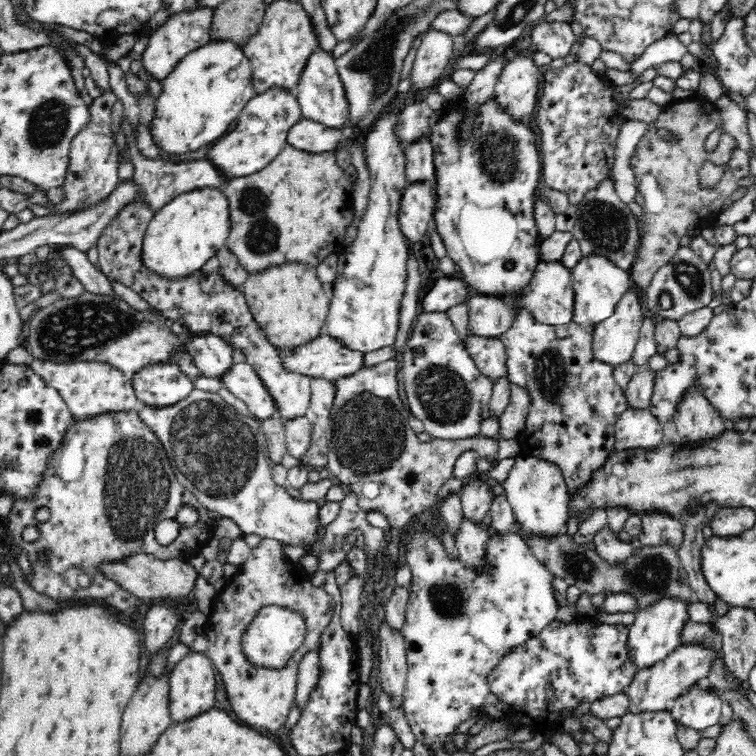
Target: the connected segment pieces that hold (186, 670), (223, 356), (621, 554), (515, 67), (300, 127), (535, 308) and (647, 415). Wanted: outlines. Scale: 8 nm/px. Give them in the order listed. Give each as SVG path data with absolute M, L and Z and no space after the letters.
M191 651L181 659L170 675L171 722L187 721L196 715L205 713L216 702L216 668L208 655Z
M195 334L192 336L190 353L201 375L221 380L235 363L233 349L219 336Z
M607 525L597 532L594 537L594 545L597 554L602 557L609 566L620 566L634 554L632 546L627 539L620 539L612 534Z
M520 52L506 64L496 83L494 96L510 115L524 119L532 114L534 104L539 98L538 84L538 66L530 58L529 52Z
M302 119L291 129L287 143L311 153L336 151L338 144L348 140L341 130L332 129L310 119Z
M540 261L524 296L523 308L530 311L535 321L550 326L568 324L574 316L575 292L571 280L571 269L561 261Z
M628 406L615 424L614 449L660 447L663 442L662 422L648 408Z

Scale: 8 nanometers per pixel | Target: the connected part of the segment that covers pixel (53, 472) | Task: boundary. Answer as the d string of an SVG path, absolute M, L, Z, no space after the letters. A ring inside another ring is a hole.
M138 408L101 412L84 418L73 417L60 446L48 455L47 462L48 468L44 470L36 492L33 492L30 498L15 500L7 520L15 544L27 552L28 560L32 564L33 574L30 582L32 588L38 593L56 598L56 602L94 598L96 601L111 605L120 615L128 615L130 618L132 613L139 611L143 602L124 590L117 582L97 572L96 565L102 561L115 561L136 553L153 554L162 560L190 559L214 536L208 510L199 504L192 492L179 484L162 441L158 439L158 435L152 431L150 425L144 422ZM42 507L50 510L50 518L46 522L38 522L35 519L36 511ZM183 507L194 509L198 520L188 528L180 528L180 535L171 544L166 546L159 544L154 535L154 526L161 520L176 518L176 514ZM30 526L34 526L40 534L38 540L34 542L26 542L22 538L22 532ZM81 574L90 575L90 584L86 588L78 585L78 576Z

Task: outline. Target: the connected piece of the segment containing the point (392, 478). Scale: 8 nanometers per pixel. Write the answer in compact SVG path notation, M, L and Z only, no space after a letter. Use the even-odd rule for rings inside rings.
M388 359L334 381L327 454L330 477L358 496L364 512L381 512L397 529L408 526L418 513L438 503L438 492L453 476L455 460L462 452L474 449L480 457L496 457L496 438L517 439L532 408L530 391L511 383L510 406L496 417L489 431L471 439L430 438L420 442L408 421L410 411L406 410L398 392L399 375L398 362Z

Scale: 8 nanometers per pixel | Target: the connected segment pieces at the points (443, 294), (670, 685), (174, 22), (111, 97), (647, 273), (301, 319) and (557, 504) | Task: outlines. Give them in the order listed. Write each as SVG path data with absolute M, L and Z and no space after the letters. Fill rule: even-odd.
M459 276L442 277L429 289L422 302L426 312L446 312L456 304L466 303L472 294L472 288Z
M681 642L666 658L655 662L654 665L640 669L632 682L626 688L630 695L628 712L639 713L646 711L661 711L670 708L670 702L682 695L688 688L701 683L707 683L712 676L716 660L724 656L722 646L716 651L710 645L704 643Z
M200 5L196 9L185 9L184 12L172 13L168 20L148 36L147 48L139 58L138 67L142 73L151 74L155 80L166 78L178 65L178 62L188 55L188 52L200 48L211 38L214 8Z
M76 43L73 47L86 62L86 67L90 69L90 77L102 90L102 94L88 101L88 124L72 138L68 153L67 175L62 184L65 198L59 204L51 207L39 203L30 204L28 208L34 212L36 217L58 214L58 211L73 211L91 205L108 196L108 193L112 192L112 189L120 180L120 176L118 176L120 148L118 148L114 132L112 132L112 106L118 100L118 97L110 86L112 83L111 73L107 63L98 54L93 53L82 44Z
M707 99L675 100L663 108L658 120L648 126L647 134L636 146L630 162L638 185L635 202L642 206L646 221L642 222L640 248L629 272L636 287L643 291L650 286L660 268L674 258L681 247L679 240L688 227L694 224L701 228L715 226L724 216L725 200L737 190L738 178L730 169L730 158L734 150L739 149L736 138L722 133L717 148L710 152L706 150L706 140L721 126L717 107ZM659 129L668 131L670 138L659 136ZM707 160L724 167L716 188L702 188L698 182L698 170Z
M284 261L249 272L240 285L252 315L268 333L268 339L286 353L323 333L331 299L318 278L316 267L304 261Z
M530 455L516 456L503 488L511 505L515 521L518 521L529 534L556 536L566 533L565 520L568 519L569 489L563 480L560 468L551 460Z

